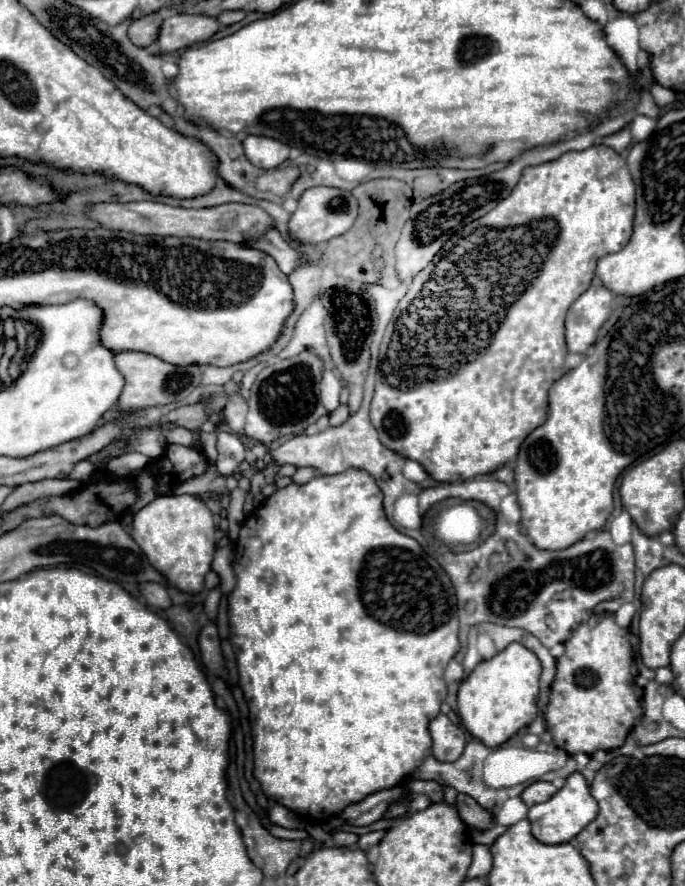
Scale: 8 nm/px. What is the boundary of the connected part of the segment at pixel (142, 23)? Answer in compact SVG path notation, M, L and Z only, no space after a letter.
M148 14L148 16L142 16L138 20L132 20L132 24L128 28L128 38L136 46L150 46L158 36L160 24L162 24L160 14Z

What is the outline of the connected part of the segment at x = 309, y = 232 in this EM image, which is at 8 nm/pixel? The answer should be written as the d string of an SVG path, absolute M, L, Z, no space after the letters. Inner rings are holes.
M316 186L316 188L308 188L300 196L298 208L292 214L288 226L290 226L290 234L296 240L300 240L304 244L318 244L318 242L326 242L326 240L330 240L334 236L340 236L346 230L350 230L356 216L358 216L358 202L348 190Z

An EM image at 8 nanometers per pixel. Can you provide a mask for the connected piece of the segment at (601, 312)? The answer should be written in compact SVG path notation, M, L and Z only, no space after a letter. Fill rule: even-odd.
M594 282L568 310L566 316L566 346L568 352L584 354L598 336L598 330L612 312L614 294Z

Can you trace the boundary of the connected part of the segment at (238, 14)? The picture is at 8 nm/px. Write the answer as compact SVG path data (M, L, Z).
M242 10L224 12L224 14L220 14L220 16L218 16L218 22L220 22L220 24L224 24L224 26L230 26L230 24L236 24L236 22L244 20L244 16L246 16L246 12L242 12Z

